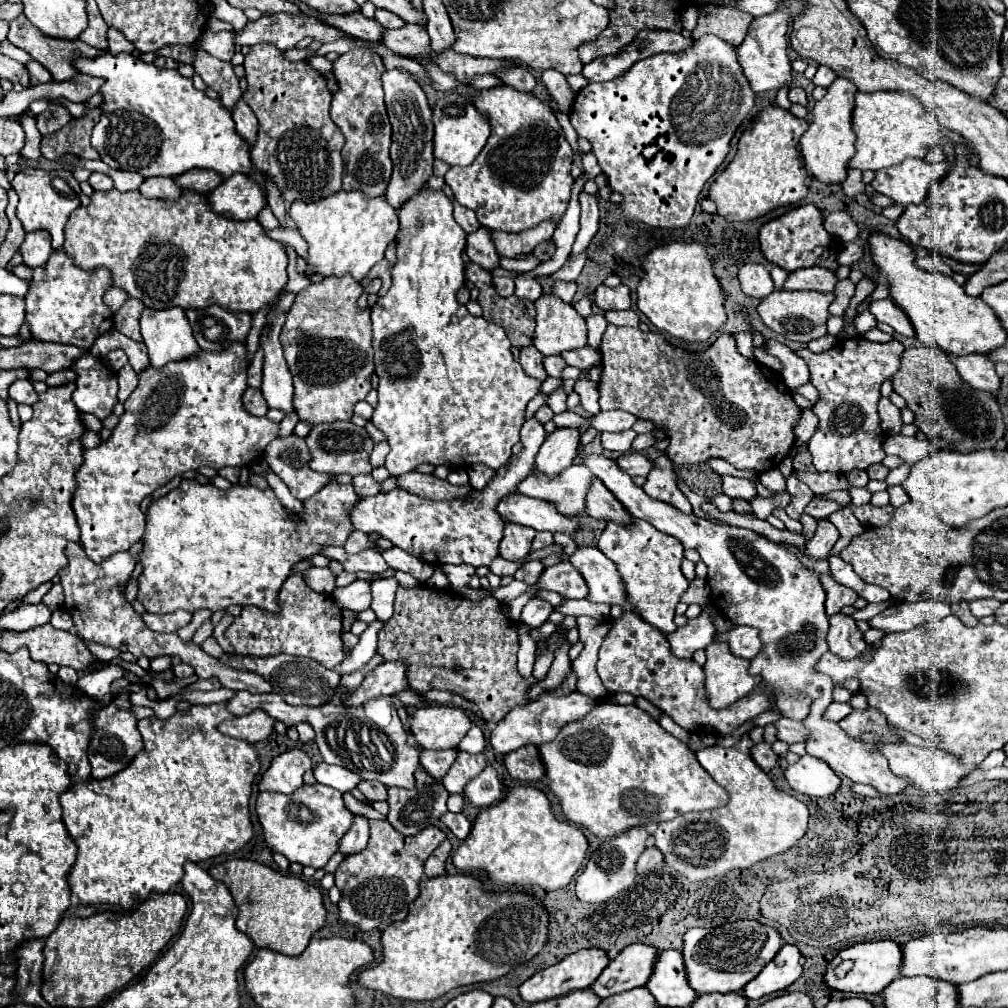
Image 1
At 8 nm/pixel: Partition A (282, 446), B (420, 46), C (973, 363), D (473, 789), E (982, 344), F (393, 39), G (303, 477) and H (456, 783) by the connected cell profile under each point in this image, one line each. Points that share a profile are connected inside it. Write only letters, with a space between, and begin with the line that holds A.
A G
B F
C
D
E
H

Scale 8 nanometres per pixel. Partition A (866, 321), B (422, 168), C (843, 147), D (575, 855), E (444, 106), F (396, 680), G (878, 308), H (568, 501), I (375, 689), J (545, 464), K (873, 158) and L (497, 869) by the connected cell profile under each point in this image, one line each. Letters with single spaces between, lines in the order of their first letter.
A
B
C
D L
E
F I
G
H
J
K

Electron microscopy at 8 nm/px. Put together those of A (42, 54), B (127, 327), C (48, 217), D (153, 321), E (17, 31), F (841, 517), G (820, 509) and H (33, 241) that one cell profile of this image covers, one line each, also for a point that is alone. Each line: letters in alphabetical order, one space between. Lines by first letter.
A E
B
C
D
F
G
H

